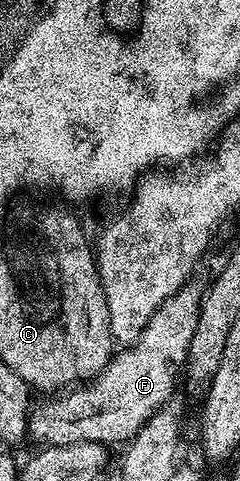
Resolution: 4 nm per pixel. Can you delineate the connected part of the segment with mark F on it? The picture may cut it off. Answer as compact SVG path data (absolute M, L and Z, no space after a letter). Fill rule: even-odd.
M188 284L175 293L169 300L165 300L162 307L157 310L149 320L149 324L143 330L141 337L136 342L130 343L126 348L112 357L110 364L103 369L103 371L97 375L97 377L86 383L80 384L74 388L68 389L66 392L60 393L52 402L47 402L44 406L36 405L29 414L29 434L33 439L36 438L40 443L40 447L48 448L50 446L69 446L71 444L81 444L82 442L102 442L104 444L112 444L111 442L120 442L120 444L126 444L135 437L135 433L138 432L144 424L154 416L162 406L168 405L172 401L171 398L175 394L175 385L180 385L181 382L181 371L186 367L187 364L187 353L189 352L189 344L193 344L193 332L197 332L197 316L199 315L199 305L201 303L200 291L194 290L194 285Z

